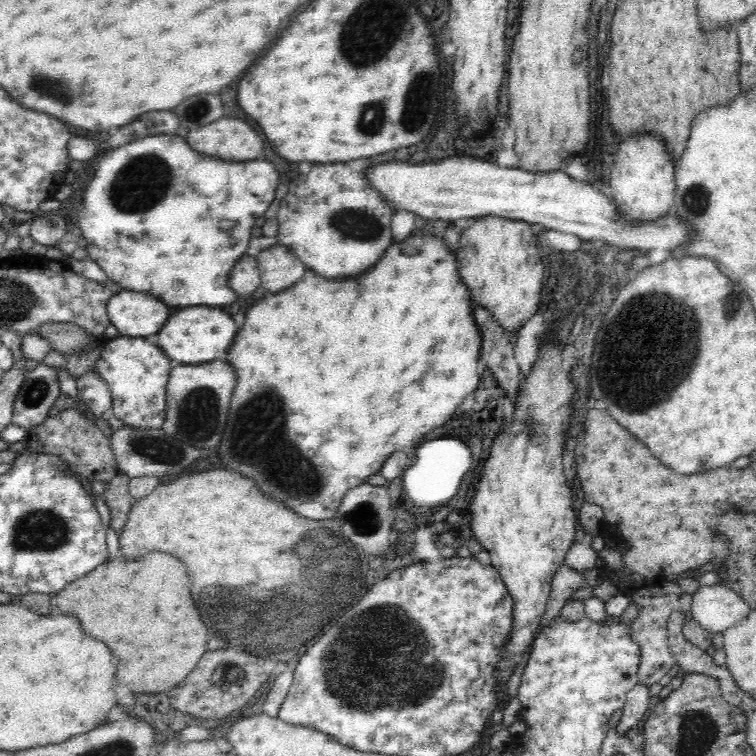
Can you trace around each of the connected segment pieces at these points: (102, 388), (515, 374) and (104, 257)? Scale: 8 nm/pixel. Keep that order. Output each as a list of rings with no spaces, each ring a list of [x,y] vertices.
[[[86,373],[86,376],[82,376],[80,380],[75,380],[75,384],[78,384],[78,396],[82,394],[82,400],[84,400],[81,404],[86,404],[86,408],[90,408],[90,412],[96,418],[102,418],[102,420],[112,418],[111,390],[99,374]]]
[[[482,306],[474,308],[474,320],[482,337],[479,360],[490,368],[504,394],[511,392],[515,401],[522,375],[514,357],[513,336],[504,333]]]
[[[148,136],[148,138],[140,138],[140,140],[130,141],[130,144],[124,144],[116,150],[110,150],[108,154],[104,154],[98,162],[96,174],[92,178],[92,182],[88,184],[86,192],[84,192],[84,199],[80,203],[78,210],[77,227],[82,231],[82,235],[87,242],[87,256],[96,262],[102,270],[107,274],[107,278],[120,284],[123,290],[130,290],[133,292],[146,292],[154,298],[160,298],[166,306],[226,306],[226,304],[234,304],[238,300],[238,296],[232,292],[232,288],[228,286],[228,272],[232,270],[232,266],[236,264],[236,260],[246,252],[250,239],[252,238],[251,229],[255,226],[256,220],[265,214],[270,203],[275,199],[276,189],[278,187],[278,172],[274,168],[274,164],[264,162],[264,160],[252,160],[252,162],[238,162],[228,163],[228,183],[227,186],[220,190],[215,196],[208,197],[204,193],[192,188],[188,183],[188,172],[192,170],[192,166],[202,158],[200,154],[192,152],[192,148],[186,144],[186,140],[182,136]]]

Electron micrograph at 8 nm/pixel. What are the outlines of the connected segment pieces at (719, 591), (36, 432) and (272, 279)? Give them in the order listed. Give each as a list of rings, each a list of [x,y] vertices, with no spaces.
[[[722,584],[701,586],[691,598],[693,619],[712,636],[746,618],[750,610],[735,590]]]
[[[76,408],[65,409],[53,417],[47,416],[42,424],[31,426],[28,429],[27,440],[34,454],[42,452],[56,455],[68,468],[91,481],[100,480],[108,483],[120,474],[109,438]]]
[[[276,243],[260,251],[256,256],[257,269],[261,276],[261,288],[264,286],[268,292],[280,292],[284,288],[290,288],[298,282],[306,266],[286,246]]]

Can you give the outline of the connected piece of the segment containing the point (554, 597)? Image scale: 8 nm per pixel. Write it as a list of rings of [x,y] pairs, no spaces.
[[[565,564],[559,566],[559,569],[554,574],[551,580],[549,597],[547,600],[547,605],[545,606],[545,611],[543,617],[541,618],[541,623],[537,627],[536,636],[540,635],[540,630],[544,626],[548,626],[554,618],[558,618],[561,608],[564,603],[571,598],[571,595],[589,586],[584,579],[584,575]]]

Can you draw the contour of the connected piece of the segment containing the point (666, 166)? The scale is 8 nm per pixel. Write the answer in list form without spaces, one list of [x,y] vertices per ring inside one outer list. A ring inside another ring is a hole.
[[[634,136],[620,144],[612,165],[610,176],[610,188],[612,198],[615,198],[615,206],[618,206],[619,214],[624,219],[632,220],[632,223],[652,223],[660,219],[661,215],[671,214],[675,197],[676,163],[672,156],[668,155],[667,143],[663,138],[656,136]]]

